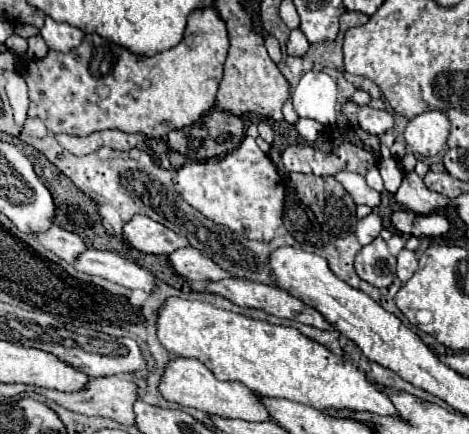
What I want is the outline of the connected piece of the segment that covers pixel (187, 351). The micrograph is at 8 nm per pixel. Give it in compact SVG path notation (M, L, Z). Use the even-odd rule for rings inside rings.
M172 297L158 311L158 339L174 357L194 357L194 359L202 361L216 375L216 379L240 381L264 397L290 399L290 401L304 403L304 405L310 405L310 407L320 409L320 411L350 409L350 411L368 411L374 415L398 417L394 403L382 391L380 385L370 381L352 361L330 353L324 345L308 339L306 335L302 335L294 327L270 325L266 321L250 319L250 317L244 317L240 313L216 309L206 301L188 301L188 299Z

